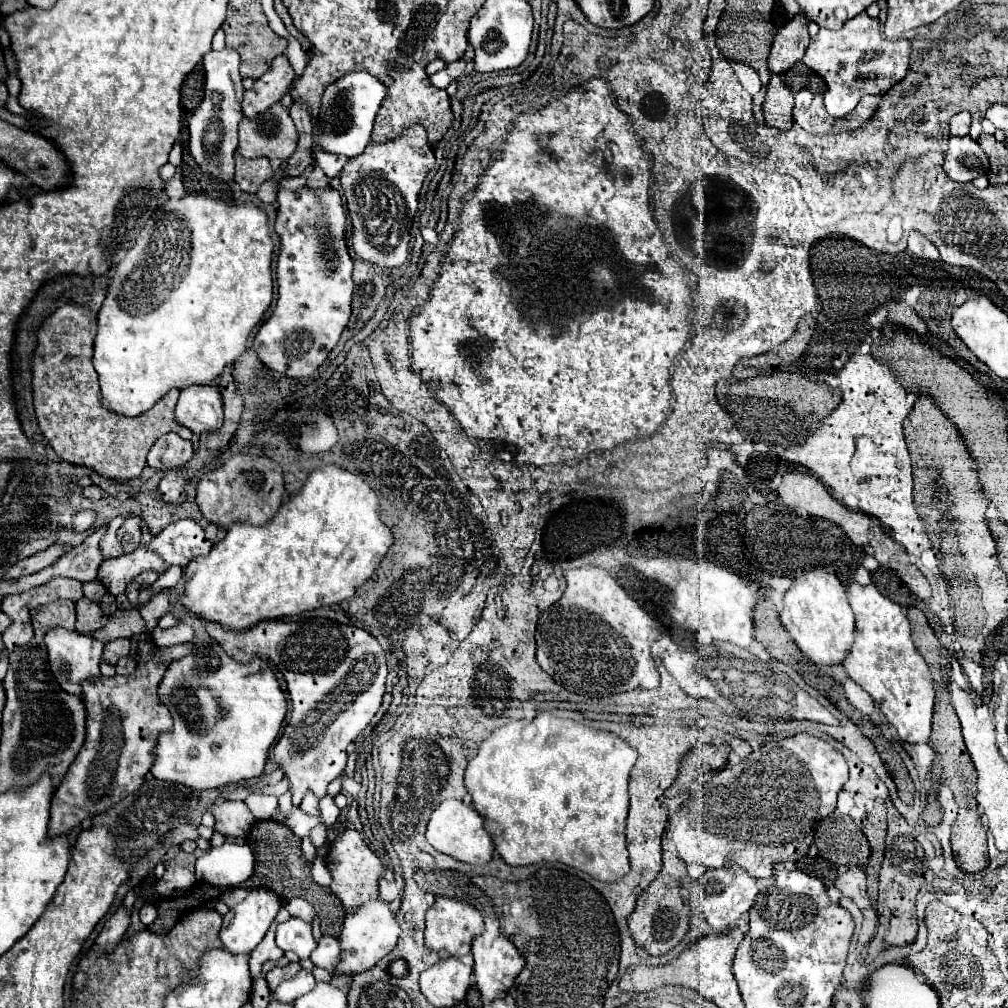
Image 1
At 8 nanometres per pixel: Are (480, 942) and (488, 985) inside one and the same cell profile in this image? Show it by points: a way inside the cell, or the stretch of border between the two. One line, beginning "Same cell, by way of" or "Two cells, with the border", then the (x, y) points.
Same cell, by way of (480, 964)

